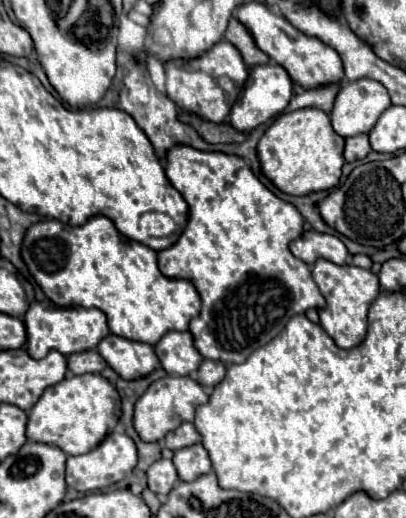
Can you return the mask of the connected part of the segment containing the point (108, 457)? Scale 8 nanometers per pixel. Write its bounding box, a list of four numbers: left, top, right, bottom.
[66,431,136,491]

